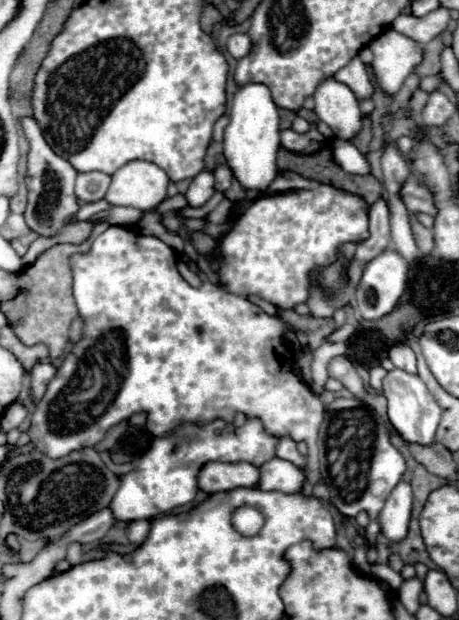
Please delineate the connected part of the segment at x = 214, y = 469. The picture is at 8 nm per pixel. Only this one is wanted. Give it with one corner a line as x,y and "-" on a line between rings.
210,461
198,473
198,487
206,493
230,491
238,487
254,487
258,483
258,467
250,463
222,463

